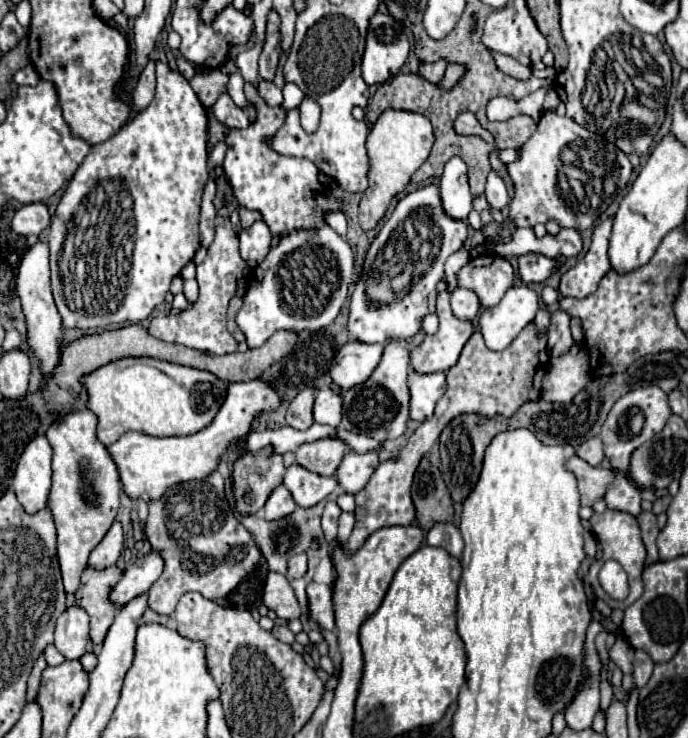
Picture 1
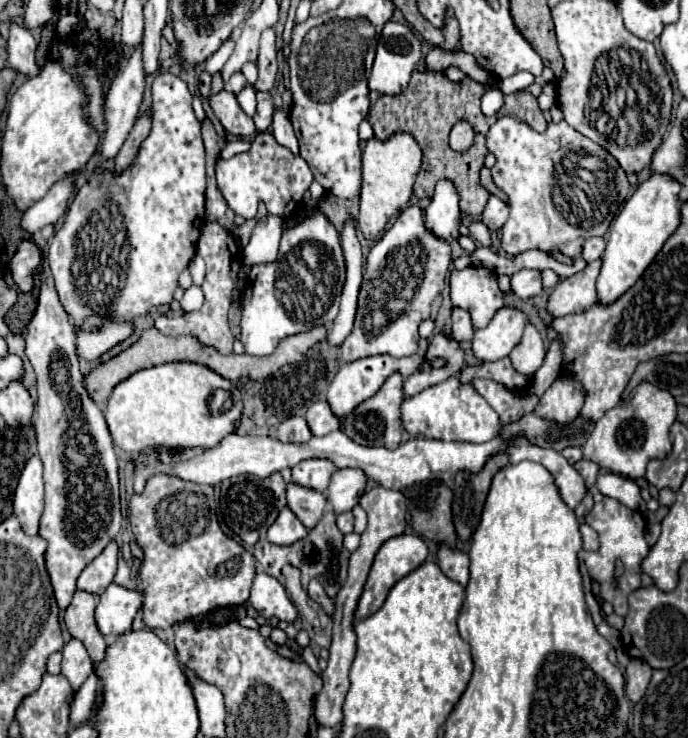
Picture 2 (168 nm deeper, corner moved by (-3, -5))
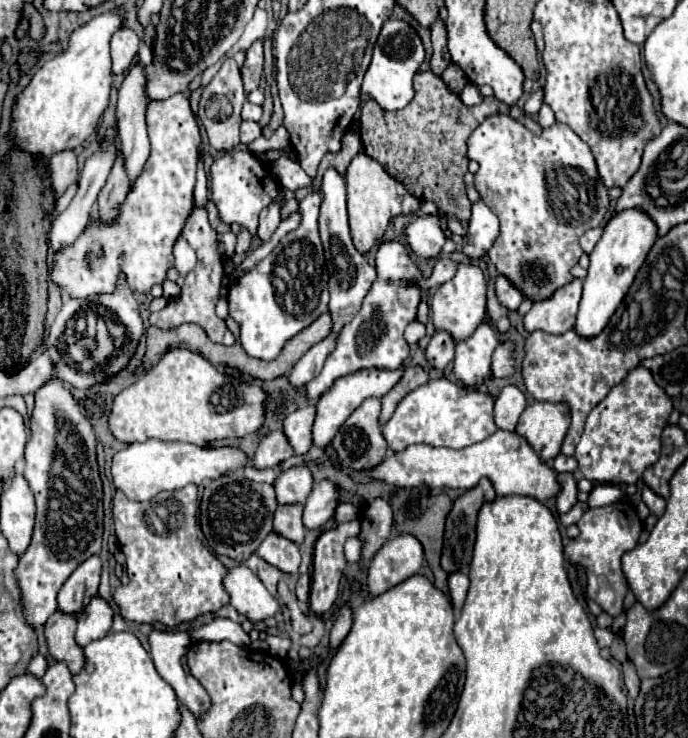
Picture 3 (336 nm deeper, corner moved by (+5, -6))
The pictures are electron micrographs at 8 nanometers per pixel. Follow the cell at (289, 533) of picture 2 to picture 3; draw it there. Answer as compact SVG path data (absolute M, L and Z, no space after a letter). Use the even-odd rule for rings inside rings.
M267 535L267 539L257 549L257 555L279 571L297 575L301 563L299 547L295 547L295 543L287 543L287 539L279 539L279 535Z

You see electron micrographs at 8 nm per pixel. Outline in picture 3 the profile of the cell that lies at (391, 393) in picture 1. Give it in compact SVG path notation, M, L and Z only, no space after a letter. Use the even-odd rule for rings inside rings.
M371 397L367 401L361 403L361 407L357 407L351 417L343 423L343 427L337 431L335 439L333 439L333 449L339 457L341 467L349 467L351 471L363 471L363 469L373 469L377 467L387 453L387 443L381 435L381 427L379 427L379 411L381 411L381 401Z

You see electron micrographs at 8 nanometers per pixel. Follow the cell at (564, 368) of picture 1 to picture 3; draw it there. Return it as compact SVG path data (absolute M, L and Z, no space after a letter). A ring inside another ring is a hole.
M531 403L523 411L517 433L535 449L543 463L551 463L569 429L571 413L565 403Z

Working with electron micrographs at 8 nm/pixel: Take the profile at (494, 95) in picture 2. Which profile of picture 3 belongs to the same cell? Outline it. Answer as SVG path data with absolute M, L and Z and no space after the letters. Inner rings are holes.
M467 83L467 87L461 91L459 97L461 97L463 105L467 105L467 107L471 107L471 105L479 105L479 103L483 101L483 97L479 95L479 87L473 85L473 83Z

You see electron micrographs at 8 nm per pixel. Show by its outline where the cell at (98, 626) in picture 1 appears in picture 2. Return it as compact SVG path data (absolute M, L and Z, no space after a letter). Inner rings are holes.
M77 590L75 596L73 596L73 602L67 606L65 610L65 624L71 632L73 638L79 638L85 646L87 646L87 652L91 654L91 660L93 662L101 662L107 654L107 642L105 642L105 636L99 632L97 628L97 622L95 622L95 606L97 606L97 594L91 594L91 592L85 592L85 590Z

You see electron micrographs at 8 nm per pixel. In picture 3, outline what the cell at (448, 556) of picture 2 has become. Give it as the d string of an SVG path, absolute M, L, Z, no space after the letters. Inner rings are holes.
M455 573L449 577L449 591L451 591L451 599L453 599L453 607L455 613L461 611L465 597L467 597L467 589L469 589L469 577L463 573Z

